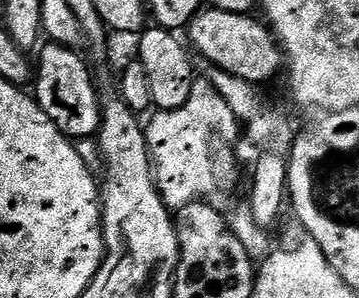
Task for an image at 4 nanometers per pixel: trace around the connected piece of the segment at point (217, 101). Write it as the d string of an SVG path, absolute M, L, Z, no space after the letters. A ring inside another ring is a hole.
M198 78L196 82L193 84L193 88L191 89L191 97L187 101L187 105L183 105L179 109L171 109L170 111L157 111L155 117L157 119L153 119L150 123L146 122L144 124L145 128L145 140L147 141L147 149L149 150L149 160L153 162L153 176L155 177L155 181L157 182L157 188L159 189L159 193L163 197L163 201L168 205L170 211L176 213L178 211L183 210L187 205L191 205L192 203L206 203L207 205L211 205L216 211L222 215L227 221L227 225L230 229L235 233L235 237L239 237L239 241L243 241L243 245L247 249L247 253L251 258L253 258L254 264L260 265L264 263L267 257L271 257L275 250L275 244L269 240L270 232L268 230L263 229L259 225L255 225L255 217L251 213L251 209L249 208L249 200L248 198L242 197L241 199L237 196L237 131L239 135L239 122L235 115L232 112L231 106L227 105L227 101L223 99L223 97L213 88L212 84L206 78Z

